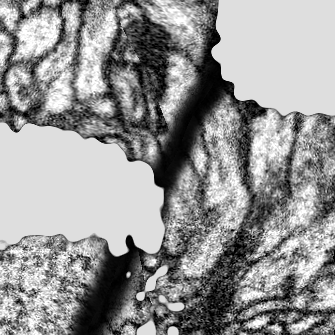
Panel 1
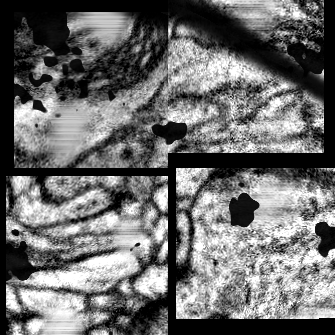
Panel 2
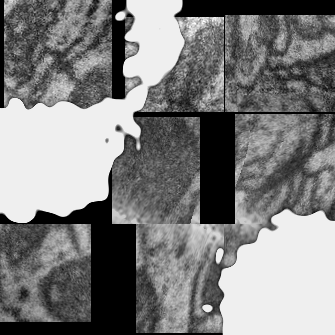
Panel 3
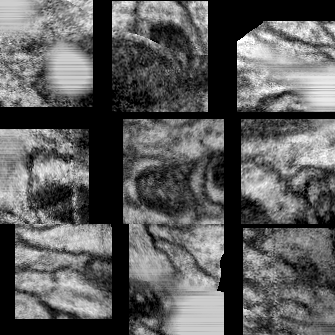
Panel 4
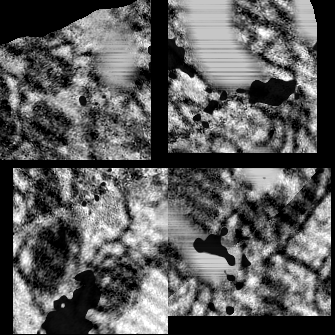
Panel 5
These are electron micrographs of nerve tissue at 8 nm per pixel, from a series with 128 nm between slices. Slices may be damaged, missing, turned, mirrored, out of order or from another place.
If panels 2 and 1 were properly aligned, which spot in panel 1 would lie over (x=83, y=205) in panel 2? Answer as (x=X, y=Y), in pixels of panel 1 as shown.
(x=142, y=101)

